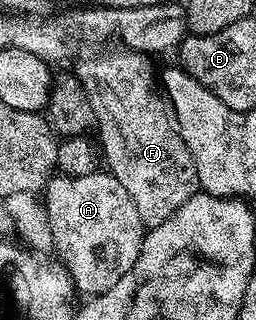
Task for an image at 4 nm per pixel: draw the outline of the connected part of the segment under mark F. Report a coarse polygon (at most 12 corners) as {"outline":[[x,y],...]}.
{"outline":[[140,51],[83,58],[101,158],[143,224],[200,191]]}

